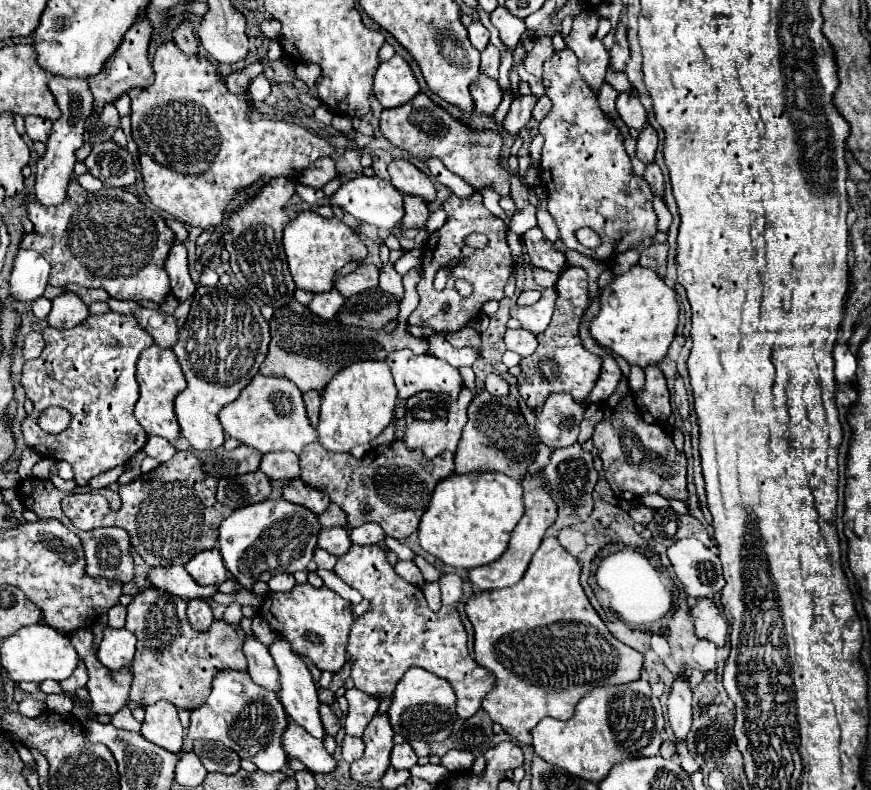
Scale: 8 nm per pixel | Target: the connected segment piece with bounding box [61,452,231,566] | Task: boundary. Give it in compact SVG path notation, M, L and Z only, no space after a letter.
M177 452L169 462L159 464L155 470L141 474L135 478L131 484L125 484L119 488L119 496L123 500L121 508L113 512L107 504L105 498L99 492L89 492L89 494L69 494L63 498L61 508L65 516L73 522L75 528L79 530L95 530L101 526L119 526L129 532L133 548L139 552L139 556L149 564L149 566L171 566L171 564L187 564L195 554L209 550L217 544L217 532L219 532L219 522L229 516L229 508L221 506L215 500L215 490L217 490L217 478L207 476L201 470L201 460L197 460L191 452Z

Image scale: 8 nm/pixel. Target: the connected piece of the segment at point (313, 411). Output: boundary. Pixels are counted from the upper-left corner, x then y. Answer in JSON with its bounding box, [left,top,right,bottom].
[303,390,321,426]

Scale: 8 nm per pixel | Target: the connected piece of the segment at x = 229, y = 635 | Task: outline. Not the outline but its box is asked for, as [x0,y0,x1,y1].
[125,588,247,710]

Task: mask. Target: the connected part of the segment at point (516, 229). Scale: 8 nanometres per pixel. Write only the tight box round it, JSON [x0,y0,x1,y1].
[510,204,537,237]

